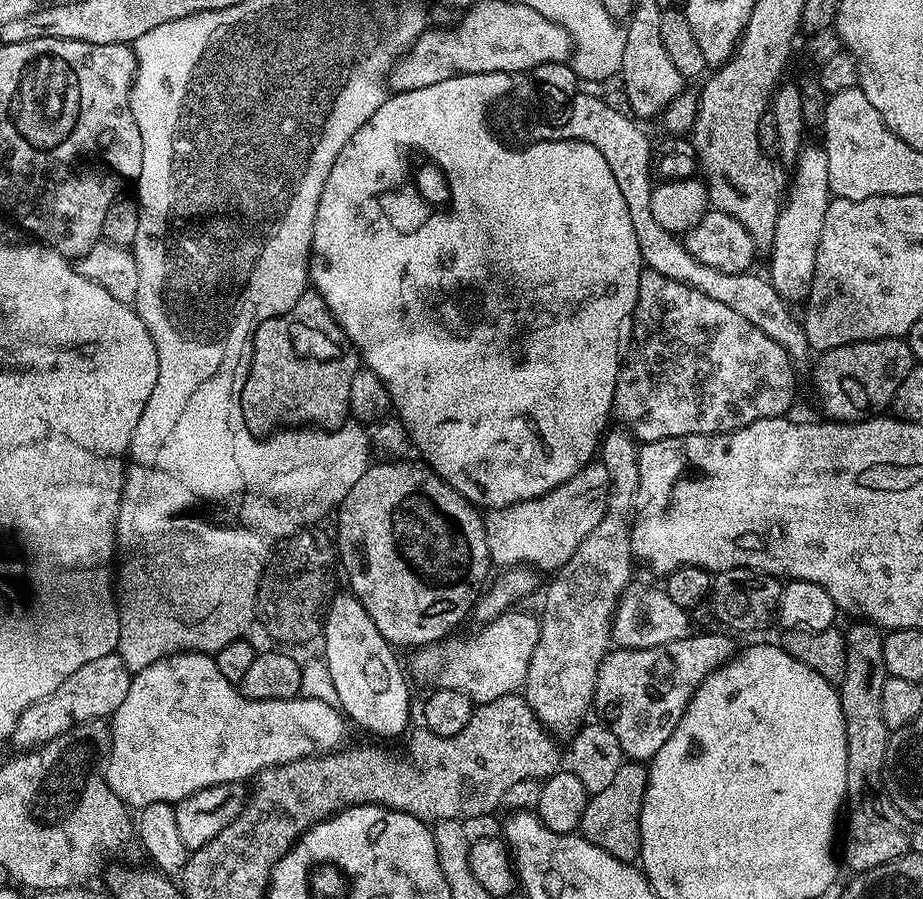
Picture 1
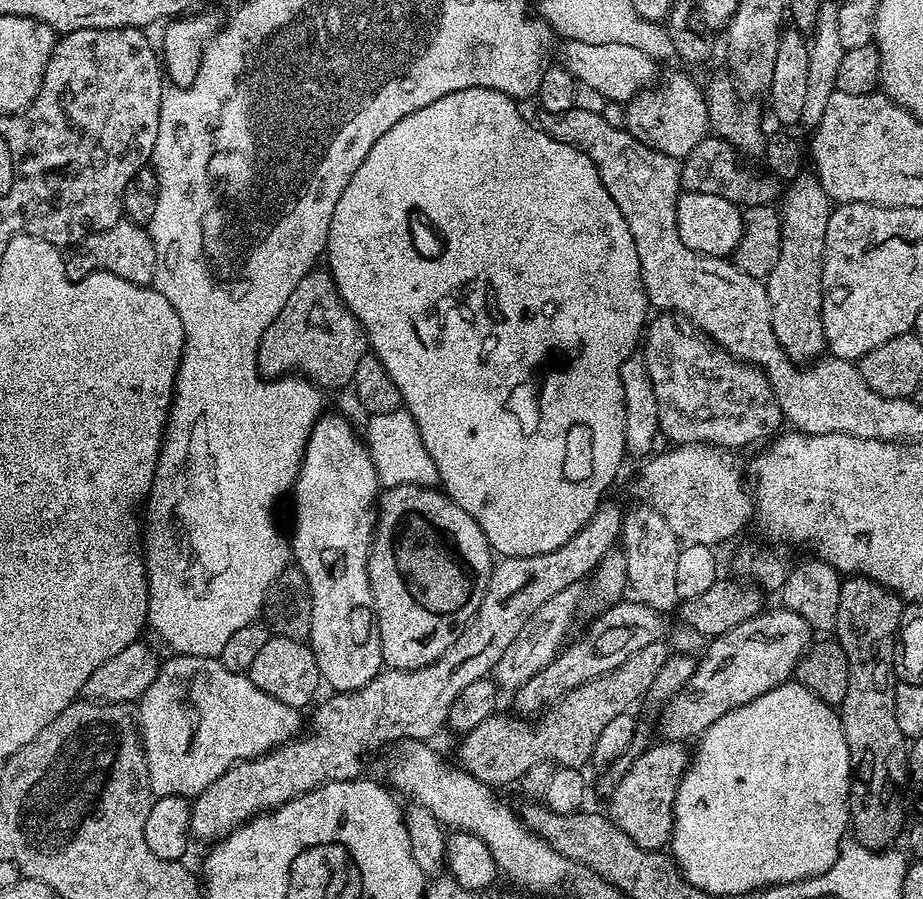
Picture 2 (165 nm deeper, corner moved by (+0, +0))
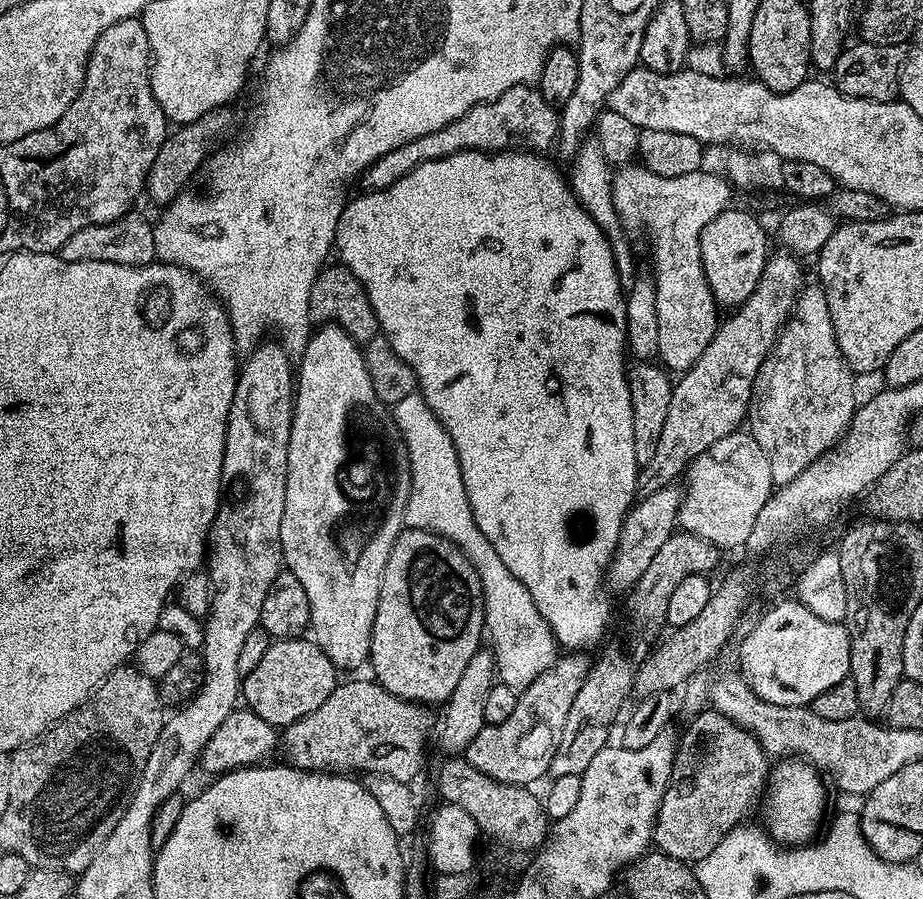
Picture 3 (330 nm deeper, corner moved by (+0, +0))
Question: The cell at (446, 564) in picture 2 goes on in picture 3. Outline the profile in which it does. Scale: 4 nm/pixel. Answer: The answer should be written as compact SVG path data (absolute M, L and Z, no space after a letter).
M410 527L401 530L382 570L378 610L374 614L370 665L376 683L404 700L443 705L454 694L454 686L458 686L470 658L481 648L480 635L483 637L485 632L484 595L466 554L436 532Z

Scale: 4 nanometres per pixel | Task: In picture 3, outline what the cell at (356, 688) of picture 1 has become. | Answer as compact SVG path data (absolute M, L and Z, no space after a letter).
M326 324L317 327L311 333L308 344L304 347L303 356L298 360L298 379L294 384L294 403L292 405L292 429L288 443L288 473L286 474L286 514L282 514L282 550L284 551L284 568L302 582L302 590L306 590L306 602L310 602L311 639L330 658L330 662L338 670L356 668L372 655L370 642L374 630L374 614L378 610L378 594L382 570L386 566L386 558L390 558L390 550L405 527L404 507L408 501L410 488L410 472L408 470L408 452L404 448L404 439L400 437L398 426L392 420L389 405L383 404L374 394L374 382L370 382L370 374L366 370L366 362L361 345L346 334L337 324Z

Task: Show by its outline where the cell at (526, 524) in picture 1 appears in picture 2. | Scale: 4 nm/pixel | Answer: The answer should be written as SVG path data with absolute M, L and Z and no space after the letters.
M681 444L669 449L669 452L664 452L661 456L656 454L643 461L644 469L636 480L639 499L662 514L667 525L684 544L717 546L723 540L734 539L743 530L744 523L751 521L754 516L754 496L746 483L745 469L744 472L740 469L740 460L736 457L739 455L726 448L716 448L713 444Z

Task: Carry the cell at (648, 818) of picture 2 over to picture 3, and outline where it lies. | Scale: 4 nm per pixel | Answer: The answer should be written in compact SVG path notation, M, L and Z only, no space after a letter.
M711 706L691 717L688 729L679 737L676 753L676 767L672 769L672 779L660 809L656 814L656 825L652 828L652 843L659 851L670 858L685 862L695 862L706 858L718 842L722 842L731 828L737 827L740 820L752 807L761 803L768 786L770 757L754 734L739 728L730 718L718 714Z

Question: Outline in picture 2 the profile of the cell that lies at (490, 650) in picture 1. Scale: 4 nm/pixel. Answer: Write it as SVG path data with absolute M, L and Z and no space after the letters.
M573 586L562 590L562 594L554 594L554 598L538 606L538 610L534 610L532 617L526 622L526 626L518 630L518 638L510 642L506 654L498 658L494 669L494 679L501 689L520 688L526 682L530 682L530 678L534 678L538 670L545 668L555 656L559 655L562 645L569 639L568 631L572 628L572 619L575 618L576 607L580 604L580 590L579 587Z

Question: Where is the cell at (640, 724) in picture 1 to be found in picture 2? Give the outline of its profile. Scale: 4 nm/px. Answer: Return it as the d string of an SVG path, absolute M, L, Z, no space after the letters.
M776 606L773 612L768 611L761 611L760 615L742 622L742 626L734 626L734 630L726 630L726 634L711 637L686 687L674 699L663 705L664 717L661 718L660 724L664 727L662 734L664 740L695 741L703 736L714 722L718 722L722 714L743 704L754 702L762 694L793 679L798 662L813 643L814 633L805 620L798 618L798 614L794 614L788 608Z

